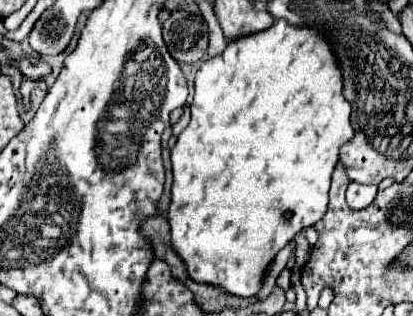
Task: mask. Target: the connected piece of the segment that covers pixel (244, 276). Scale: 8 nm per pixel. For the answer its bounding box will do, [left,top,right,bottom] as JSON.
[169,20,351,298]

